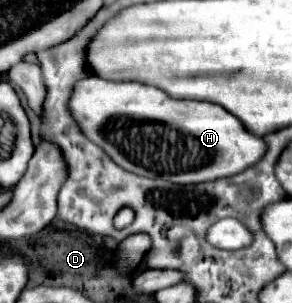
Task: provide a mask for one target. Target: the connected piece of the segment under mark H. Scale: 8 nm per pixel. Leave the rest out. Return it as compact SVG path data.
M88 77L80 81L70 101L72 115L80 121L84 135L100 145L120 167L138 173L142 177L164 179L170 183L204 183L222 177L232 177L244 169L256 165L268 145L264 137L250 133L240 119L228 113L222 105L208 101L174 99L158 87L144 85L138 81L108 81L102 77Z

